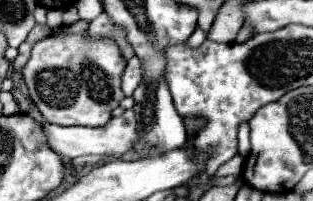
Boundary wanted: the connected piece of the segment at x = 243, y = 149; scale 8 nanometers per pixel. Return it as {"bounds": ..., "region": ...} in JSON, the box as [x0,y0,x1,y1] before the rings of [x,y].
{"bounds":[239,122,251,158],"region":[[[243,122],[239,126],[239,154],[245,158],[249,152],[251,152],[251,146],[249,146],[249,124]]]}

